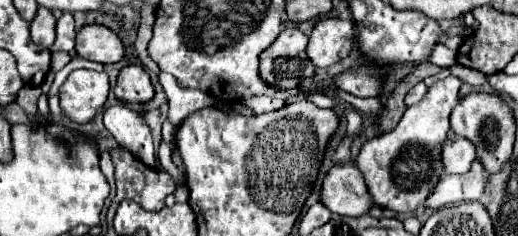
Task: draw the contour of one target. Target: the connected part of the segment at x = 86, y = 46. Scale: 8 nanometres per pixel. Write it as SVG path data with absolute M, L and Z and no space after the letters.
M86 24L76 34L76 52L82 58L100 64L112 64L124 58L124 44L110 28L100 24Z

